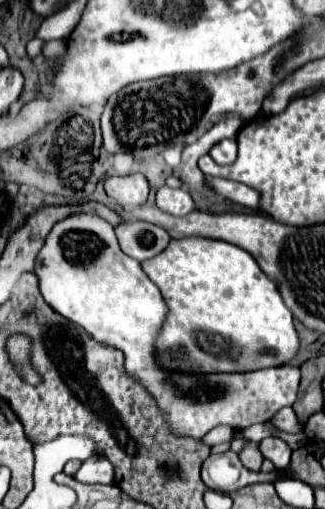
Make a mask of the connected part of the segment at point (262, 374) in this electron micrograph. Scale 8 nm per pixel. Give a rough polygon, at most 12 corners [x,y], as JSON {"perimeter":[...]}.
{"perimeter":[[95,213],[53,225],[43,299],[157,399],[177,435],[293,405],[297,367],[183,375],[153,347],[167,305]]}

